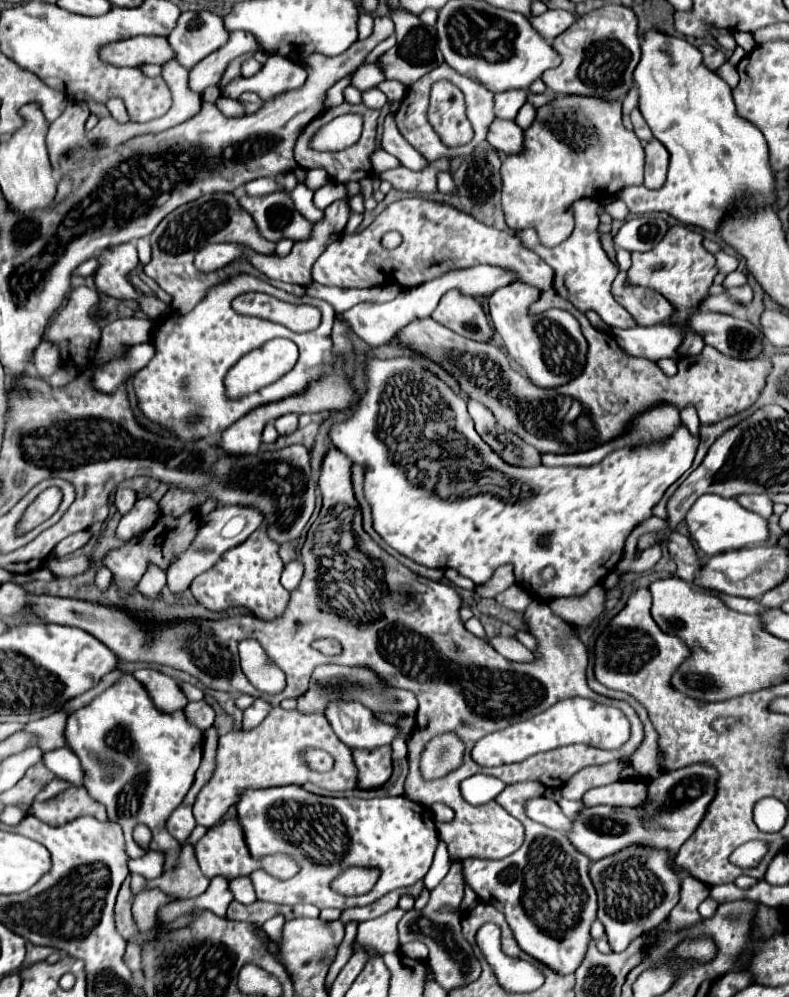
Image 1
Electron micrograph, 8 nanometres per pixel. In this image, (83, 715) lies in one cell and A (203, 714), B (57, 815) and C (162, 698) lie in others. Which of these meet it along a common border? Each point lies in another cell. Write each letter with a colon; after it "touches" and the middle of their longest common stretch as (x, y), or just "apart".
A: touches (190, 722)
B: touches (96, 800)
C: touches (150, 697)

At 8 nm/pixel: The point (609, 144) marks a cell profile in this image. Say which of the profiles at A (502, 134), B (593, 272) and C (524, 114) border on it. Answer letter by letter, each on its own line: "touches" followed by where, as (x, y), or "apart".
A: touches (522, 147)
B: touches (570, 233)
C: touches (532, 121)

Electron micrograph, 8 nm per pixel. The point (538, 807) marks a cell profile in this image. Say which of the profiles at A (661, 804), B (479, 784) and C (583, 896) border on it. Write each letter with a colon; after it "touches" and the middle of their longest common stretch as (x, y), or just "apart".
A: touches (571, 828)
B: apart
C: touches (540, 822)

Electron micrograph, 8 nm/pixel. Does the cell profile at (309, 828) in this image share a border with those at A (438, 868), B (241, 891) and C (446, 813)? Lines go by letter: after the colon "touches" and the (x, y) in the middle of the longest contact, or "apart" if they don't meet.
A: touches (432, 859)
B: touches (252, 886)
C: touches (432, 812)

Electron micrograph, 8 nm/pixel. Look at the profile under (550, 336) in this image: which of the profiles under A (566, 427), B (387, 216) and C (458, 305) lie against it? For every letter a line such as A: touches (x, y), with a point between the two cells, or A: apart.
A: touches (585, 354)
B: touches (529, 284)
C: touches (491, 325)

